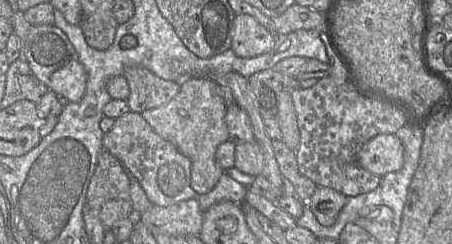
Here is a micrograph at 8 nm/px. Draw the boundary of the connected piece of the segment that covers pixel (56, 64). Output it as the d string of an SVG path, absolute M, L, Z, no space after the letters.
M31 25L25 42L21 43L21 56L37 78L60 98L71 103L81 101L86 92L87 73L68 36L60 28L55 25Z

